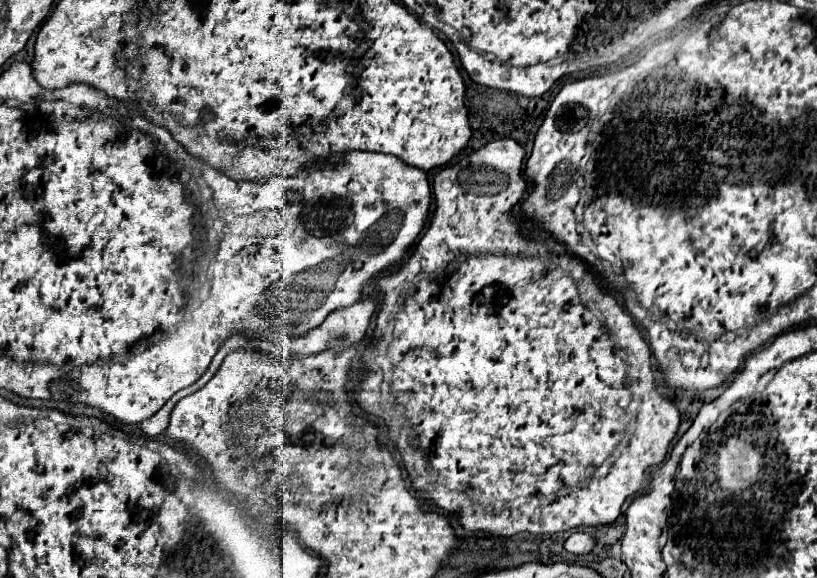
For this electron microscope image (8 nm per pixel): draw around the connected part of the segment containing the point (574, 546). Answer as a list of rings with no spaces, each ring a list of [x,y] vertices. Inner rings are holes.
[[[575,532],[575,534],[571,534],[567,540],[565,540],[565,544],[563,544],[563,548],[567,550],[567,552],[571,552],[571,554],[589,554],[591,552],[591,548],[593,548],[593,538],[589,536],[589,534],[583,534],[583,532]]]

